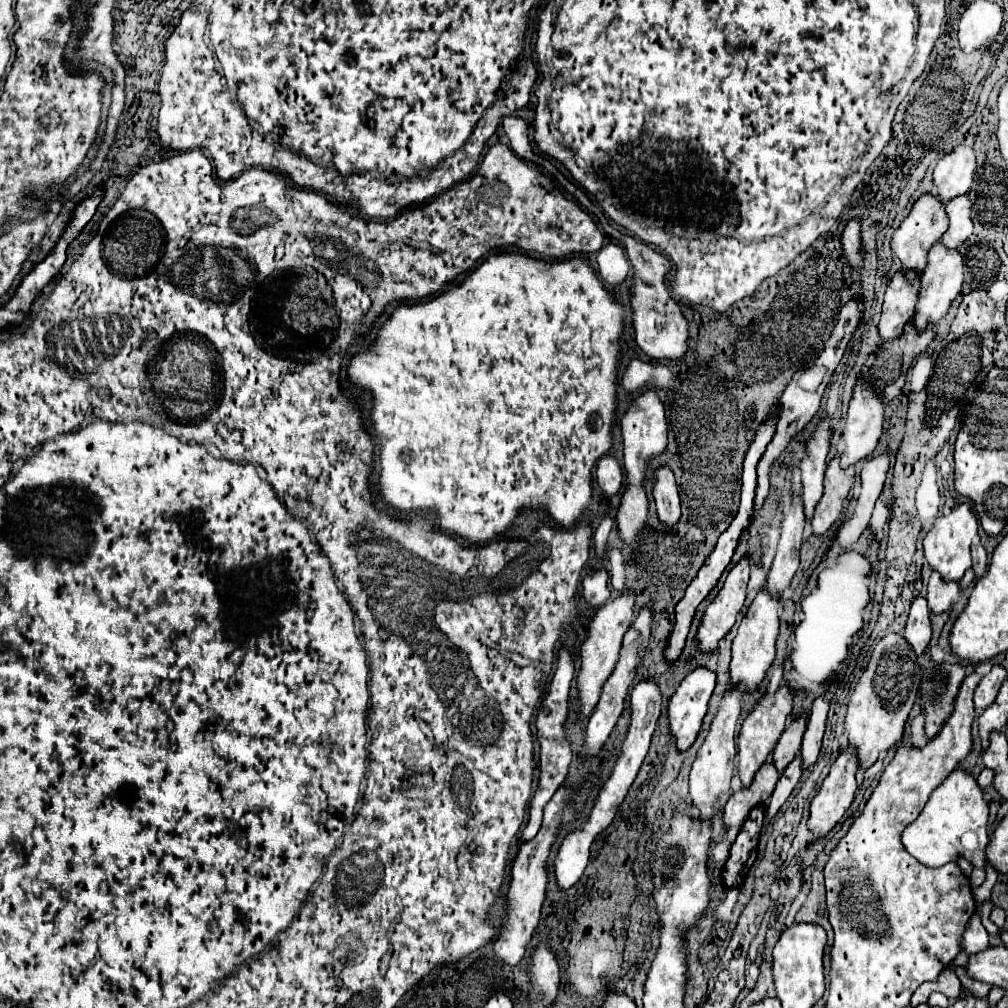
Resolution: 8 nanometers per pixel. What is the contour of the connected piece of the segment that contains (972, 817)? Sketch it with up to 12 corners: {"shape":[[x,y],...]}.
{"shape":[[963,769],[903,831],[927,867],[985,869],[989,805]]}

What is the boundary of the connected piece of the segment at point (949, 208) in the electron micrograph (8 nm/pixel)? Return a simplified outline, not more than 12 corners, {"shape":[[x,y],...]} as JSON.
{"shape":[[957,195],[945,205],[949,229],[943,245],[955,249],[973,233],[971,197]]}

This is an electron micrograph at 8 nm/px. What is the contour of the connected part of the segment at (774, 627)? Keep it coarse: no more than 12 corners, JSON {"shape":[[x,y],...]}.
{"shape":[[759,593],[733,639],[731,687],[757,691],[775,659],[779,603]]}

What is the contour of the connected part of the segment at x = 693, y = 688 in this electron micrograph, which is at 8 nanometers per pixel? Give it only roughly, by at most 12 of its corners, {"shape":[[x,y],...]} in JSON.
{"shape":[[697,667],[669,701],[681,751],[695,741],[715,673]]}

